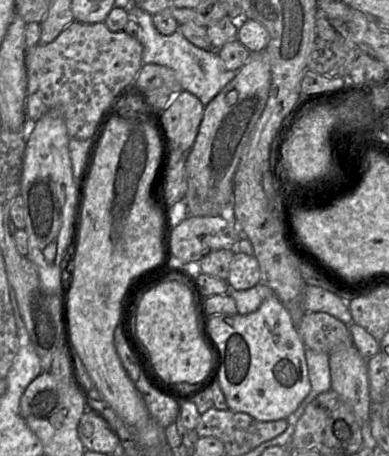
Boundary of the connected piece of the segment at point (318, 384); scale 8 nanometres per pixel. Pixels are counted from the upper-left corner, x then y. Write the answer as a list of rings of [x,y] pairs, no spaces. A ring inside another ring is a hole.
[[[305,349],[308,376],[311,385],[309,394],[298,408],[287,418],[288,425],[295,425],[310,404],[319,394],[331,389],[329,354]]]

